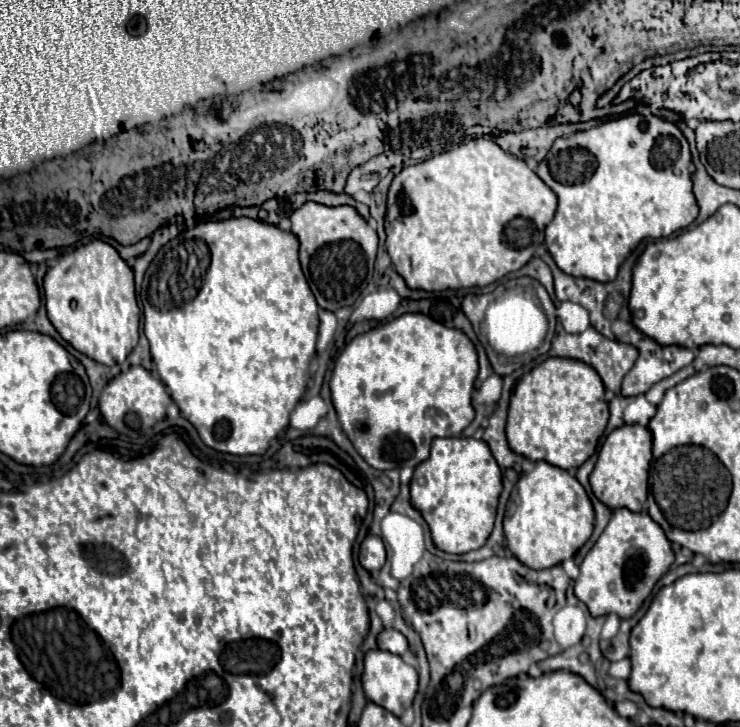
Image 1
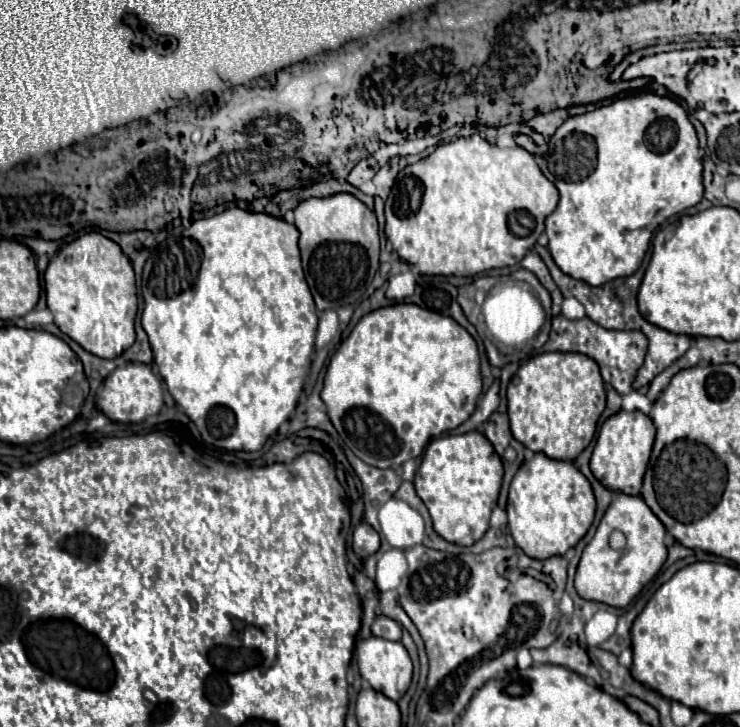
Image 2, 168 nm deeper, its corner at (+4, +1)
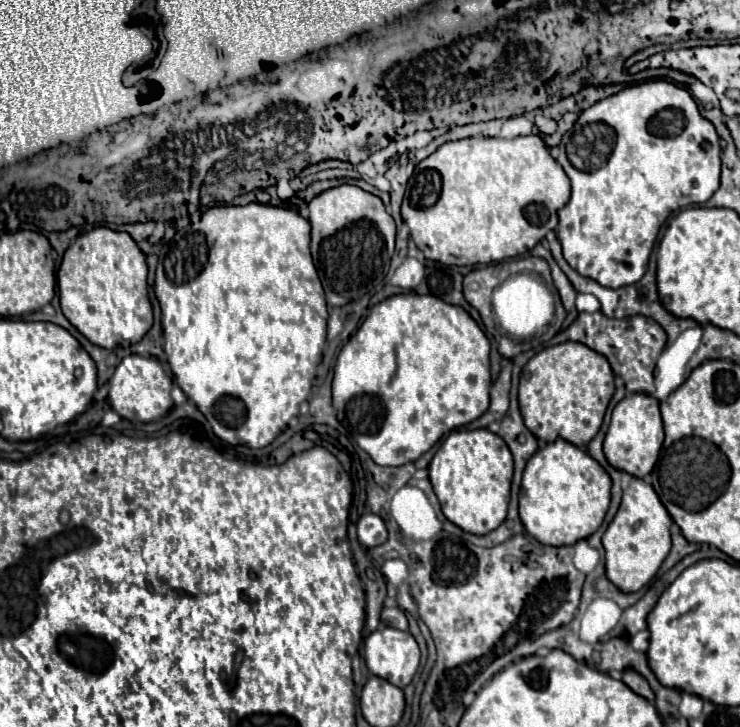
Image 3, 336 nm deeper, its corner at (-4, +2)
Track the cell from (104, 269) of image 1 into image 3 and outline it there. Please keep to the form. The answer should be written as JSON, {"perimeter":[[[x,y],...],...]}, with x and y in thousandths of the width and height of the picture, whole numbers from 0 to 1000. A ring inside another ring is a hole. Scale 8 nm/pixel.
{"perimeter":[[[143,311],[127,314],[100,330],[100,336],[86,347],[81,371],[78,371],[78,402],[81,402],[81,421],[86,435],[95,440],[97,448],[108,454],[124,473],[151,481],[165,468],[186,470],[205,448],[208,429],[200,410],[200,366],[197,352],[176,327],[173,319],[157,319]]]}

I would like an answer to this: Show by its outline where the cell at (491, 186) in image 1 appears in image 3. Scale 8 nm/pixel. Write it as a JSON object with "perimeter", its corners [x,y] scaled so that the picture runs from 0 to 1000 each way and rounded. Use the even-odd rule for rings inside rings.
{"perimeter":[[[727,184],[700,187],[700,190],[665,190],[665,187],[649,187],[649,190],[627,190],[616,195],[600,195],[586,212],[581,212],[576,220],[570,220],[549,259],[549,270],[543,278],[543,300],[554,311],[554,327],[562,333],[562,338],[576,349],[576,355],[597,360],[603,366],[641,366],[641,363],[662,363],[662,360],[678,360],[681,355],[695,355],[716,347],[743,316],[754,308],[754,289],[768,278],[770,272],[770,250],[762,239],[759,228],[743,215],[741,201]]]}

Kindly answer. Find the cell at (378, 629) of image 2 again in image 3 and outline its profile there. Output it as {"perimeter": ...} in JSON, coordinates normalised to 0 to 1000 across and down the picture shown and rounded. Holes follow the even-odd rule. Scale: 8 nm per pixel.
{"perimeter":[[[522,834],[516,839],[516,858],[538,864],[538,867],[551,867],[551,853],[541,834]]]}

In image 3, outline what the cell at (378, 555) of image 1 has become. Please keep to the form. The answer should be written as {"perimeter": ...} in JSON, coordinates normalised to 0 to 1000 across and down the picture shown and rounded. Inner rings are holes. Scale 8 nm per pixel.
{"perimeter":[[[497,704],[484,715],[484,743],[492,754],[514,751],[522,746],[522,740],[524,740],[524,732],[519,724],[519,715],[511,707]]]}

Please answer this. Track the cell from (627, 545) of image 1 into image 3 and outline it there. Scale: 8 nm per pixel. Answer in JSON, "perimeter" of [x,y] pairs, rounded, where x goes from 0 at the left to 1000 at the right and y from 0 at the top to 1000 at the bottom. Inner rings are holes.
{"perimeter":[[[854,657],[843,674],[841,693],[824,718],[814,748],[819,757],[819,792],[843,814],[859,814],[881,798],[892,776],[905,759],[905,721],[908,713],[881,669],[865,657]]]}

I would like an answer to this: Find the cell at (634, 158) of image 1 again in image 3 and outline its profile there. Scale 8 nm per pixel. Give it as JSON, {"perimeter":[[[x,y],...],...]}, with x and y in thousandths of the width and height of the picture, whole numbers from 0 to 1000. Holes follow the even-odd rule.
{"perimeter":[[[903,110],[868,113],[868,116],[859,116],[859,118],[843,121],[835,129],[830,129],[830,132],[808,138],[805,143],[800,143],[795,151],[789,151],[784,157],[784,162],[776,168],[776,173],[762,184],[762,190],[759,190],[759,195],[757,195],[754,204],[757,204],[757,212],[754,212],[751,220],[759,226],[762,237],[768,239],[768,245],[773,250],[773,270],[770,270],[768,281],[754,289],[757,305],[751,311],[751,322],[754,322],[754,330],[759,336],[762,355],[768,358],[768,363],[781,377],[786,377],[792,382],[800,382],[800,385],[805,385],[805,388],[811,388],[814,393],[822,393],[822,396],[838,396],[838,393],[859,391],[870,380],[870,374],[873,374],[878,347],[881,347],[884,333],[889,327],[892,311],[900,305],[900,300],[911,289],[927,286],[932,281],[951,281],[970,261],[970,256],[973,256],[973,209],[976,209],[976,204],[973,204],[970,182],[962,173],[962,168],[954,165],[946,157],[946,149],[943,149],[938,132],[930,124],[924,124],[922,118],[916,118],[911,113],[903,113]]]}

